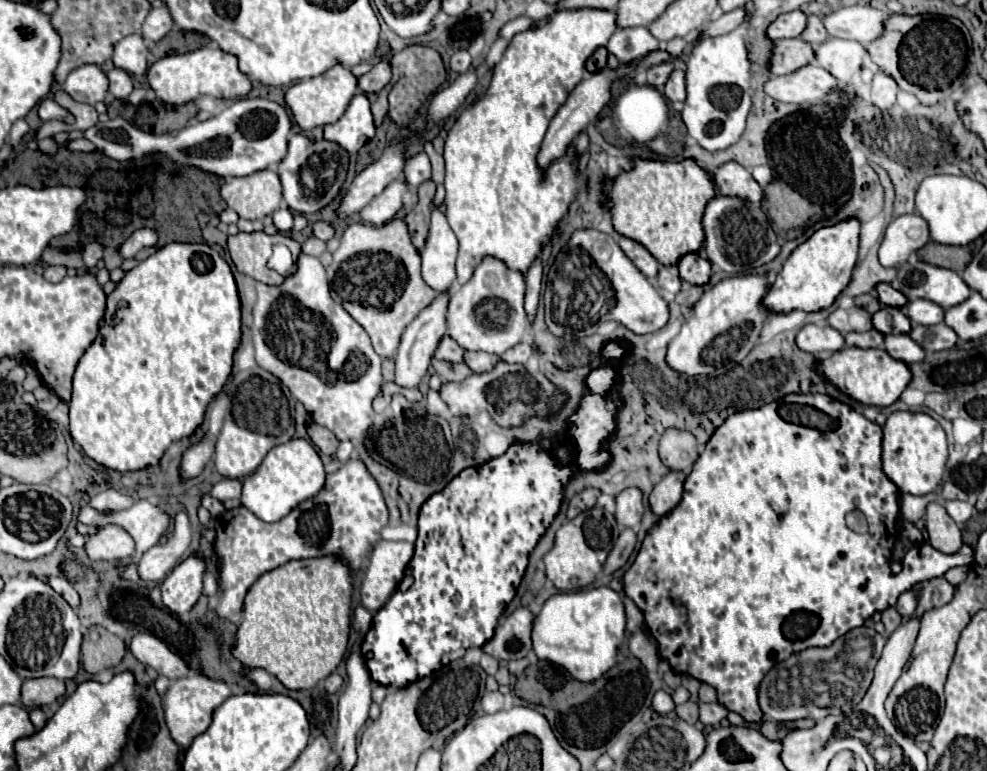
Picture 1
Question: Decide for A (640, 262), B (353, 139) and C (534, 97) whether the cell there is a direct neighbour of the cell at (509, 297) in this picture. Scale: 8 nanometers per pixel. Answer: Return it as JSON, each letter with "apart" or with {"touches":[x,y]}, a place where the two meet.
{"A":"apart","B":"apart","C":{"touches":[496,258]}}

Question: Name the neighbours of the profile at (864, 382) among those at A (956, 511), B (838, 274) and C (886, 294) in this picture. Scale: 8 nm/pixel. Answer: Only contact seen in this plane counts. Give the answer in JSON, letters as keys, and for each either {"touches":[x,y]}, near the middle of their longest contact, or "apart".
{"A":"apart","B":"apart","C":"apart"}

